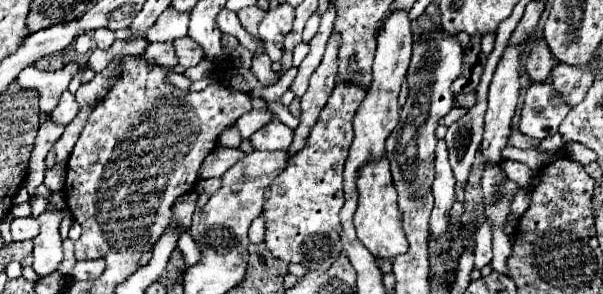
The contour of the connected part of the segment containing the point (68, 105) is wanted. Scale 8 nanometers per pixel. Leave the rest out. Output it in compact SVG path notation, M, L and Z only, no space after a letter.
M66 90L66 92L62 94L58 106L54 108L54 112L52 112L50 116L52 116L52 120L58 122L58 124L68 124L68 122L74 120L74 116L78 114L78 110L80 110L80 106L78 106L74 94L70 94L70 92Z

